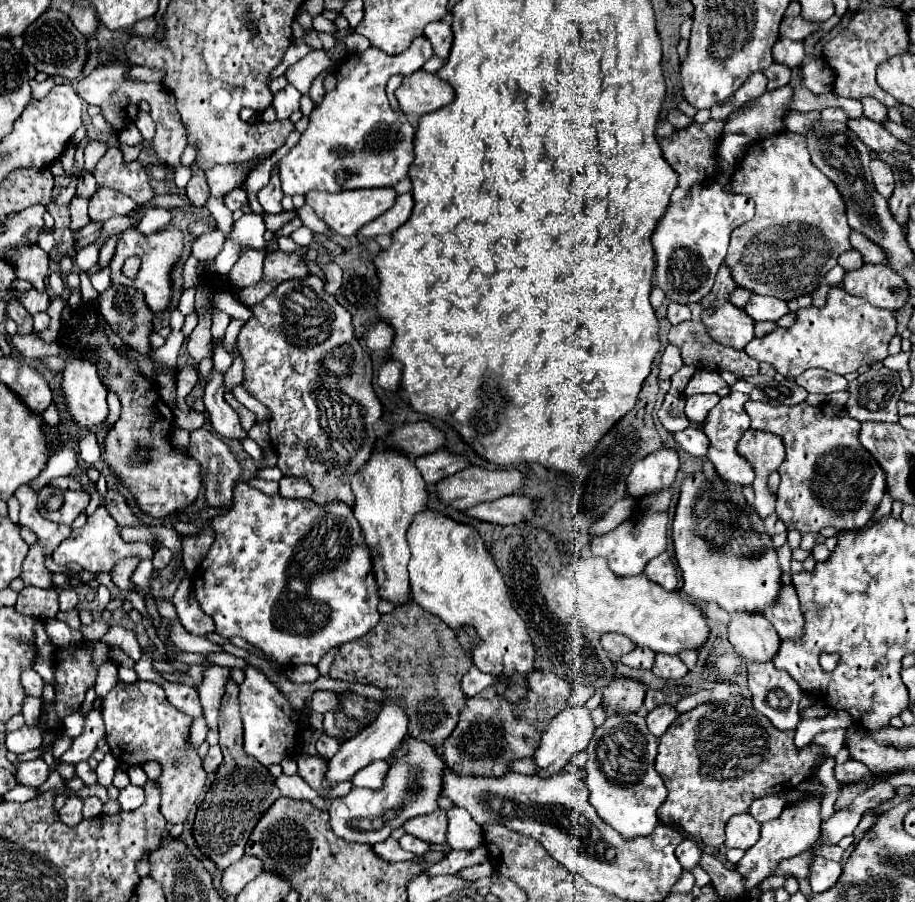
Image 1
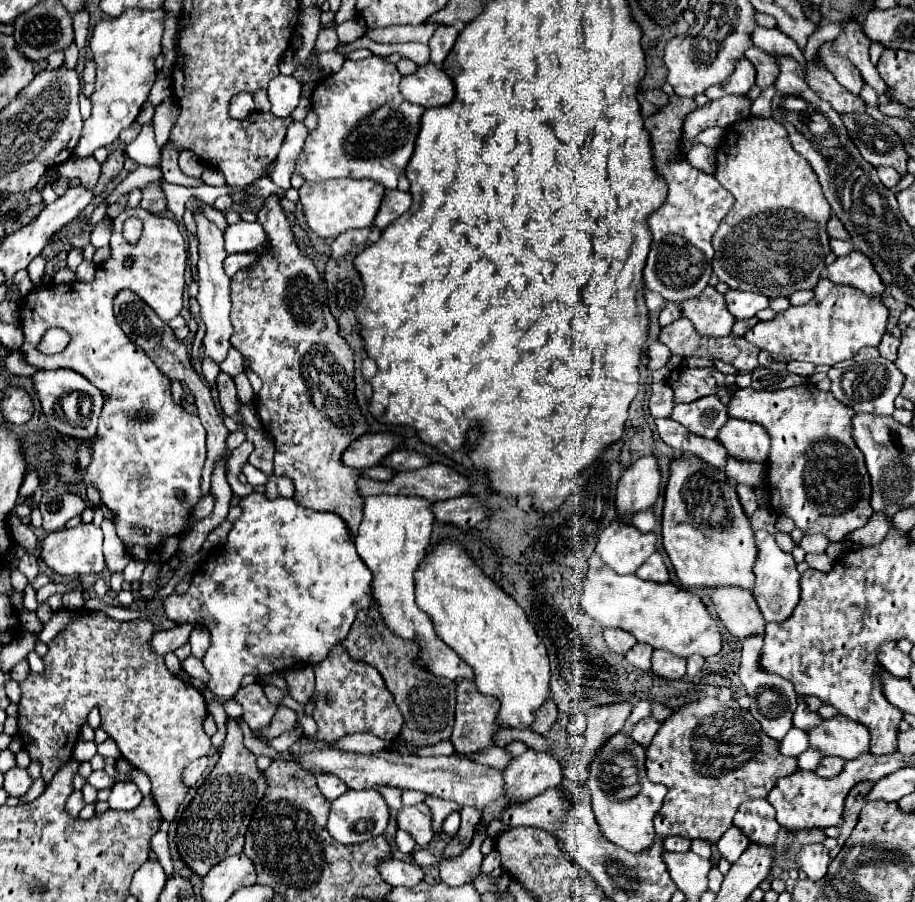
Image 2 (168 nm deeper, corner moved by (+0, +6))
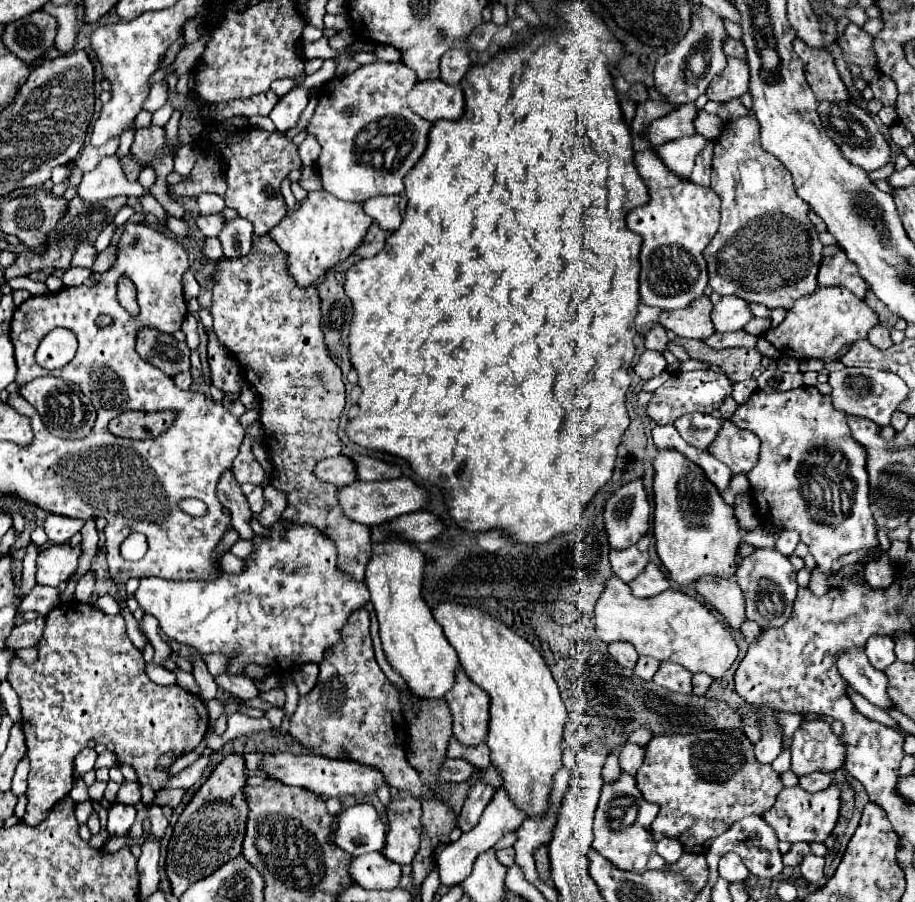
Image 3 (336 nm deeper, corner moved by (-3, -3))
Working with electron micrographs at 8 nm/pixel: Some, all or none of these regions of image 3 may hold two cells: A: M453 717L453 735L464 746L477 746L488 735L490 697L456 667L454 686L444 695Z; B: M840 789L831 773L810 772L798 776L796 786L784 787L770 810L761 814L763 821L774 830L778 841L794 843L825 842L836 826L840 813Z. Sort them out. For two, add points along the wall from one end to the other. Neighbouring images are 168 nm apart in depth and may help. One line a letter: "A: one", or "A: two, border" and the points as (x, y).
A: one
B: two, border (833, 783), (824, 789), (813, 792), (807, 792), (797, 784)

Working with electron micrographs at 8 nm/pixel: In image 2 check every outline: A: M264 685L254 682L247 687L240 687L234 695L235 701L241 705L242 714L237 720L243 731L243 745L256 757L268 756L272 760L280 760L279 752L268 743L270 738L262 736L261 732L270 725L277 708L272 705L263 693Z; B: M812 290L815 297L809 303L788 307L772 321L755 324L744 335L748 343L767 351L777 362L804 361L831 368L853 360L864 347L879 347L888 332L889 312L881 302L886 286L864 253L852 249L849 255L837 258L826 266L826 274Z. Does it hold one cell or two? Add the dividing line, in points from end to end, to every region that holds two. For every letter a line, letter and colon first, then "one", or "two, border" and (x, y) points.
A: two, border (241, 717), (250, 732), (256, 738), (268, 744)
B: two, border (824, 275), (834, 282), (849, 284), (859, 288), (866, 294), (880, 298)

